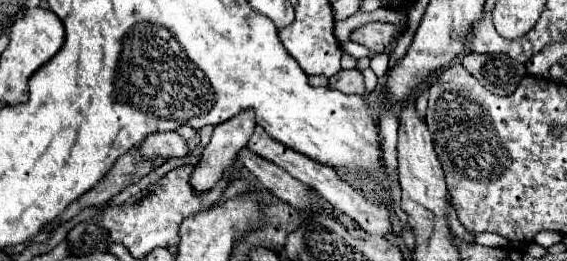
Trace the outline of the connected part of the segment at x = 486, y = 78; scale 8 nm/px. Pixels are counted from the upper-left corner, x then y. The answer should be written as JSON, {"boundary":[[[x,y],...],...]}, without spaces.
{"boundary":[[[469,52],[463,58],[463,68],[475,76],[489,92],[497,96],[511,94],[527,76],[525,64],[507,58],[507,54],[477,54]]]}

